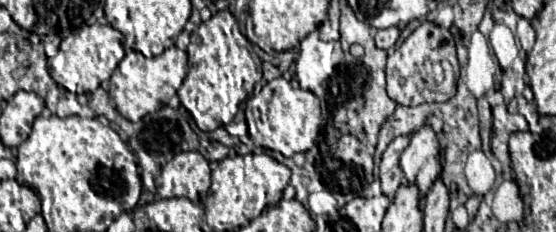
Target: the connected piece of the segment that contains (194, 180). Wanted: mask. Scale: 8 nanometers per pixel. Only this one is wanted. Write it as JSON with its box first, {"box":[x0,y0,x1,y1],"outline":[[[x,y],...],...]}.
{"box":[156,152,210,204],"outline":[[[200,152],[176,154],[156,178],[157,197],[184,196],[194,204],[204,204],[210,190],[210,166]]]}

